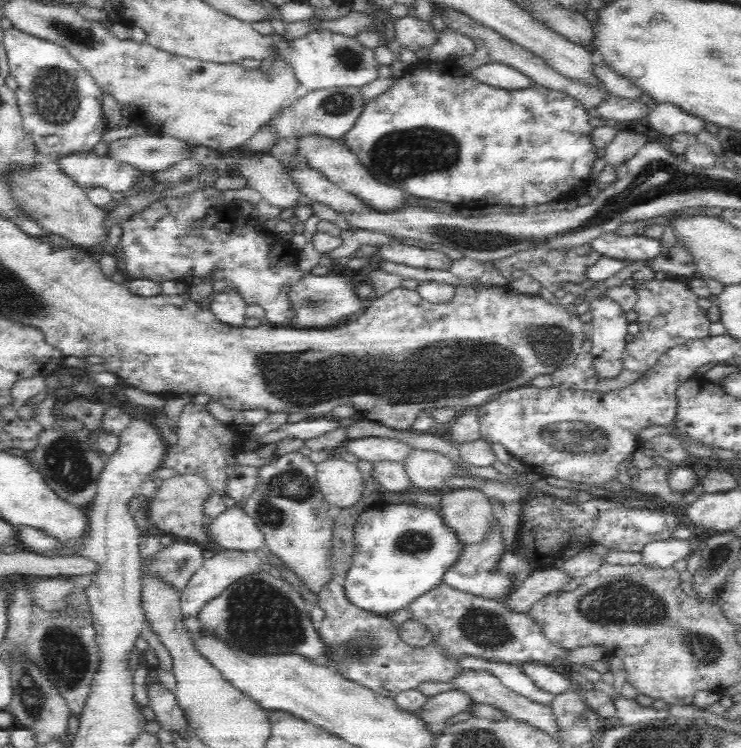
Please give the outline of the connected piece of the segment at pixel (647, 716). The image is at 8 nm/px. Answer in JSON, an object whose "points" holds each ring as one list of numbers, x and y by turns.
{"points":[[621,694,613,699,616,707,615,720,622,725,646,724,650,721,665,721,669,715,669,708,654,709,638,705,634,699,626,699]]}

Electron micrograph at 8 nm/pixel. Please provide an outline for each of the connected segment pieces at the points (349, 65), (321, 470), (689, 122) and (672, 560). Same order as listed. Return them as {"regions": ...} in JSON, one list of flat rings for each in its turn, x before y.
{"regions":[[[328,30,309,32,289,43,288,61,302,88,315,92,324,88,358,88,377,80,380,65,373,49,365,48,354,38]],[[324,457,317,462,316,484,329,504,345,509,362,496,364,480,356,463,340,457]],[[658,104,646,116,650,121,650,127,664,136,673,137,684,133,697,136,705,130,705,123,700,118,685,114,672,104]],[[658,540,648,544,642,553,642,563,650,567,674,567,679,560,688,560,694,554,689,540]]]}

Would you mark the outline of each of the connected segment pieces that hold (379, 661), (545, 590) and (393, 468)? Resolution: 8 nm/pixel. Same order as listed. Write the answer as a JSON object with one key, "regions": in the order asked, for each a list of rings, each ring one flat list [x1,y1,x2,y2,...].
{"regions":[[[330,579,330,583,327,583,317,594,320,599,318,605,324,611,323,621,317,626,317,631,320,638,323,638,323,643,329,647,330,663,319,661,315,662,316,665,323,663,343,678,353,680,366,688,370,688,372,692,391,699,404,690,416,688,422,682,450,683,451,679,459,674,461,670,459,660,447,658,440,651,438,643,431,643,425,647,410,647,400,640,396,623,390,623,382,615,361,610,350,603,346,597,345,579]],[[564,568,534,570,530,578,518,583,517,589,506,598,504,604,509,611,528,613,538,600,548,594,559,593,572,580,578,579,568,575]],[[378,460,378,462,372,462,371,466,374,482,386,492,406,492,406,490,414,489,401,462,397,460]]]}

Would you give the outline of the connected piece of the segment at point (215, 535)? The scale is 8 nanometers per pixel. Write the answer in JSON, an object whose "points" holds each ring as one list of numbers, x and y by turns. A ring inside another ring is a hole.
{"points":[[232,506,209,525,209,541,216,543,222,551,254,551,264,546,265,539,254,520,243,508]]}

